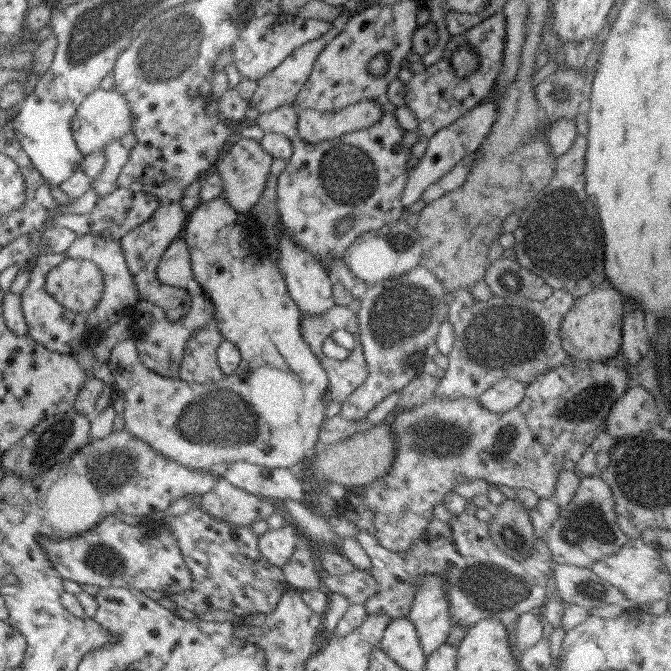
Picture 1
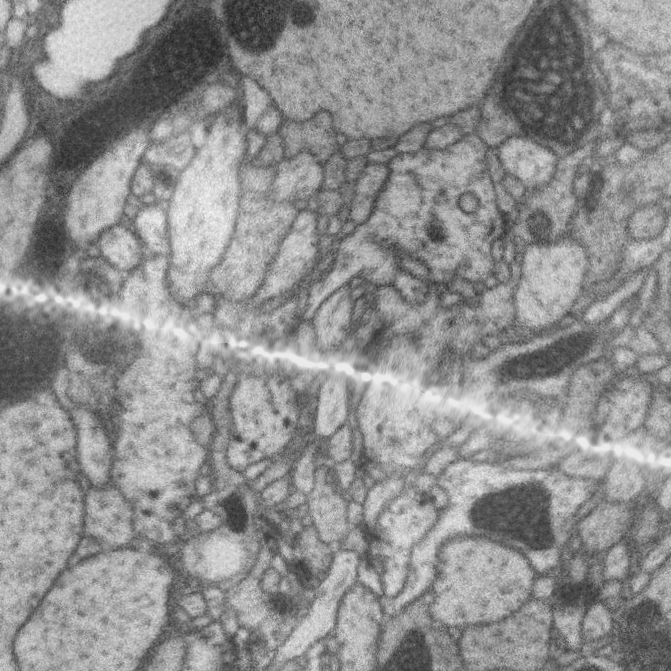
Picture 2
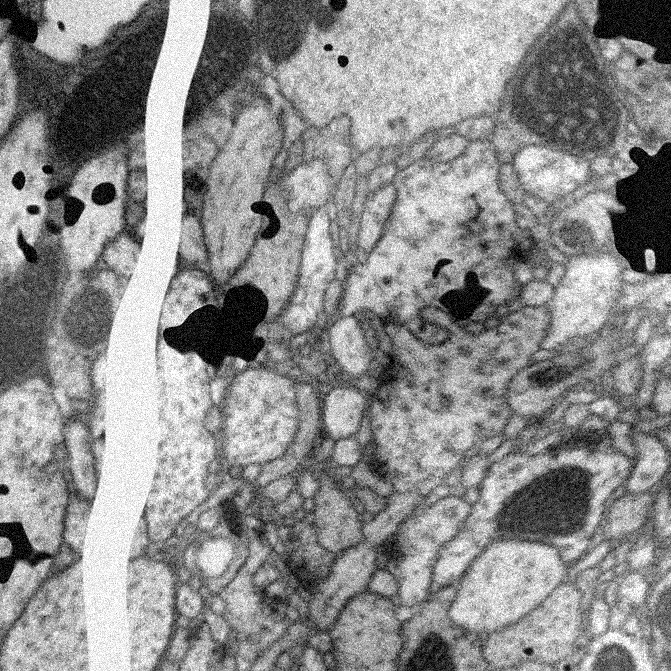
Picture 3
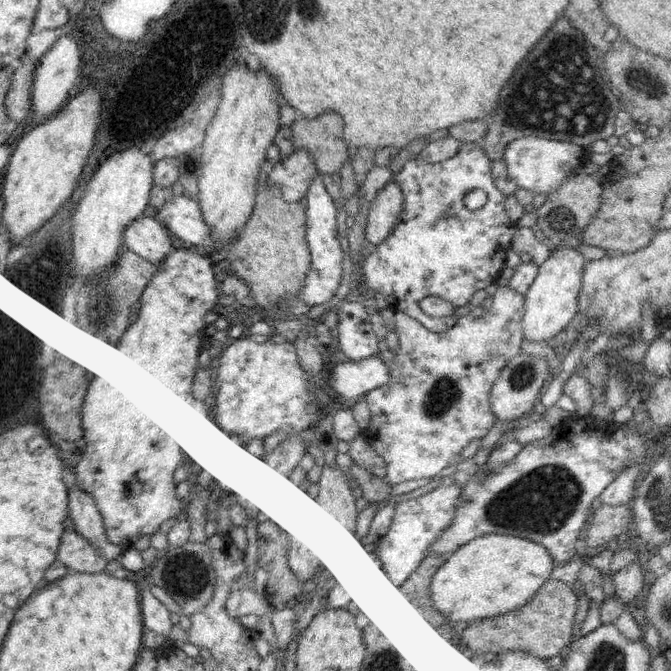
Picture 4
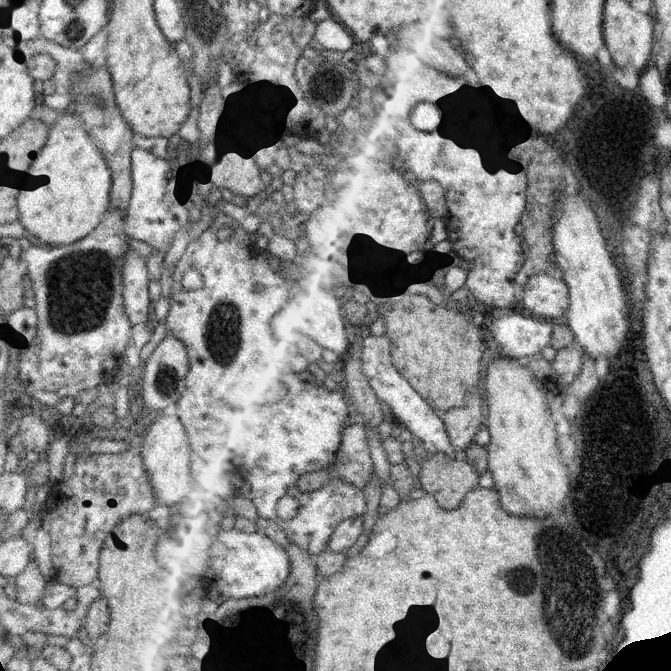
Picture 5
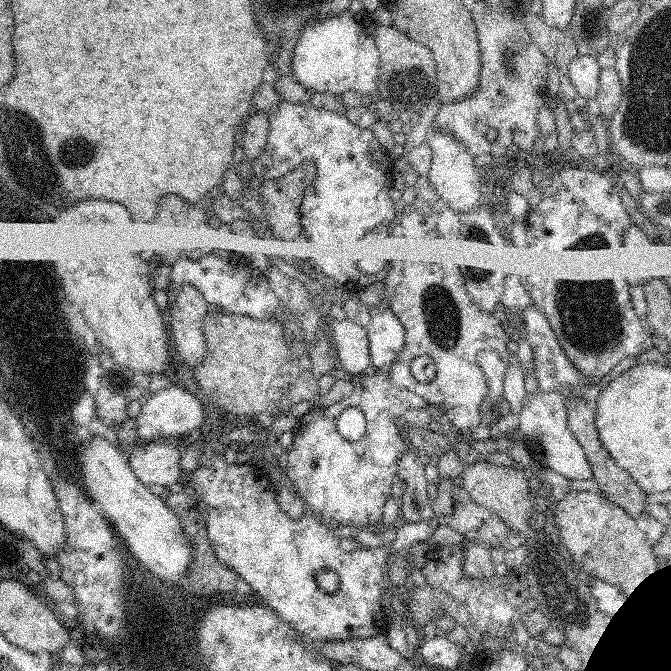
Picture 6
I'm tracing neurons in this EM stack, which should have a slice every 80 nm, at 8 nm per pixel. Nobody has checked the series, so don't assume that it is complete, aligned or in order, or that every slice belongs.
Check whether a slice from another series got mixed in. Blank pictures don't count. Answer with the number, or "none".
1

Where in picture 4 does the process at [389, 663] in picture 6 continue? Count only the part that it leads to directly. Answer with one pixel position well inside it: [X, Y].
[87, 520]

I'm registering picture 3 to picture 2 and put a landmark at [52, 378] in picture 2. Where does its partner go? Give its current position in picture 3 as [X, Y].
[40, 366]

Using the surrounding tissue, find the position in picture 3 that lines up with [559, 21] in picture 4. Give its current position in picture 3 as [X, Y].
[565, 24]

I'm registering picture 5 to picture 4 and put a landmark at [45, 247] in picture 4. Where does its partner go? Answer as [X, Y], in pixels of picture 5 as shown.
[627, 233]

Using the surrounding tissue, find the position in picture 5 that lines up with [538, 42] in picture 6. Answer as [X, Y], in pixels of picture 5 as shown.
[43, 534]

